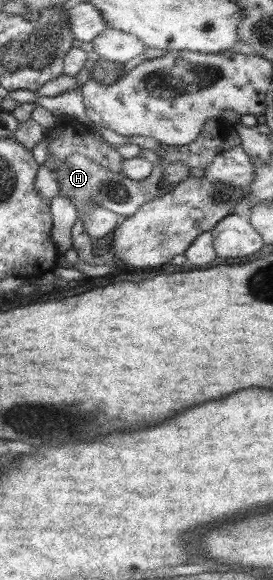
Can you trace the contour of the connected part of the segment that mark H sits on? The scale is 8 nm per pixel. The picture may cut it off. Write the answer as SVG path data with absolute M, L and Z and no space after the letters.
M75 152L66 160L58 162L53 170L58 185L58 195L62 195L73 205L77 211L82 211L86 203L102 206L103 209L111 210L122 219L129 217L142 203L159 197L161 189L155 187L157 169L141 181L131 181L120 171L112 172L102 165L91 161L88 157Z

